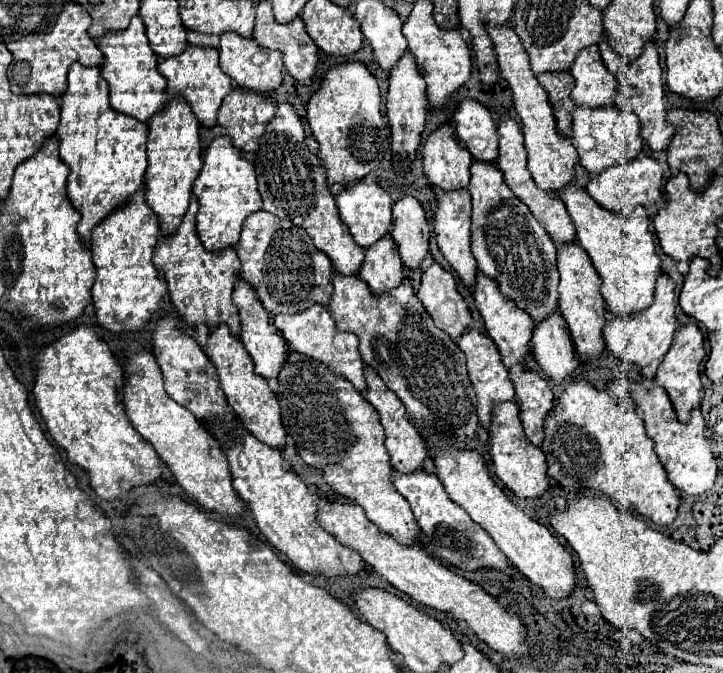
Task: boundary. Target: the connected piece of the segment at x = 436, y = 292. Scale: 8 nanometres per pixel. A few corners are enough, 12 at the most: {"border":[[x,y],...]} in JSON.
{"border":[[437,261],[417,297],[453,339],[471,323],[455,277]]}

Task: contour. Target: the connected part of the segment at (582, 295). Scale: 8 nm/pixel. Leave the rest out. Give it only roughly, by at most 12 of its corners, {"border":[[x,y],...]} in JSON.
{"border":[[577,241],[557,245],[559,311],[579,355],[605,349],[601,279]]}

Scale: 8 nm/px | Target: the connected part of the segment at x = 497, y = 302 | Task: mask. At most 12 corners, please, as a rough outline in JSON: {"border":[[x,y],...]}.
{"border":[[477,273],[475,307],[511,369],[529,351],[535,325],[501,293]]}

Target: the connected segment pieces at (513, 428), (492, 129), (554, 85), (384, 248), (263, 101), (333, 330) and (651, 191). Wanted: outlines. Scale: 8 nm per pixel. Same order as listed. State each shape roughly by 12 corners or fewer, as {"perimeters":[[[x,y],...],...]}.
{"perimeters":[[[519,405],[493,407],[489,457],[517,497],[549,485],[545,453],[525,437]],[[475,99],[453,115],[473,159],[497,159],[497,121]],[[569,71],[541,73],[557,129],[571,137],[573,77]],[[389,233],[365,249],[359,277],[375,295],[403,281]],[[233,89],[217,123],[241,151],[257,141],[273,115],[275,99]],[[327,305],[273,323],[291,349],[365,389],[357,335],[339,331]],[[653,157],[615,165],[589,181],[601,207],[627,217],[661,205],[663,171]]]}

